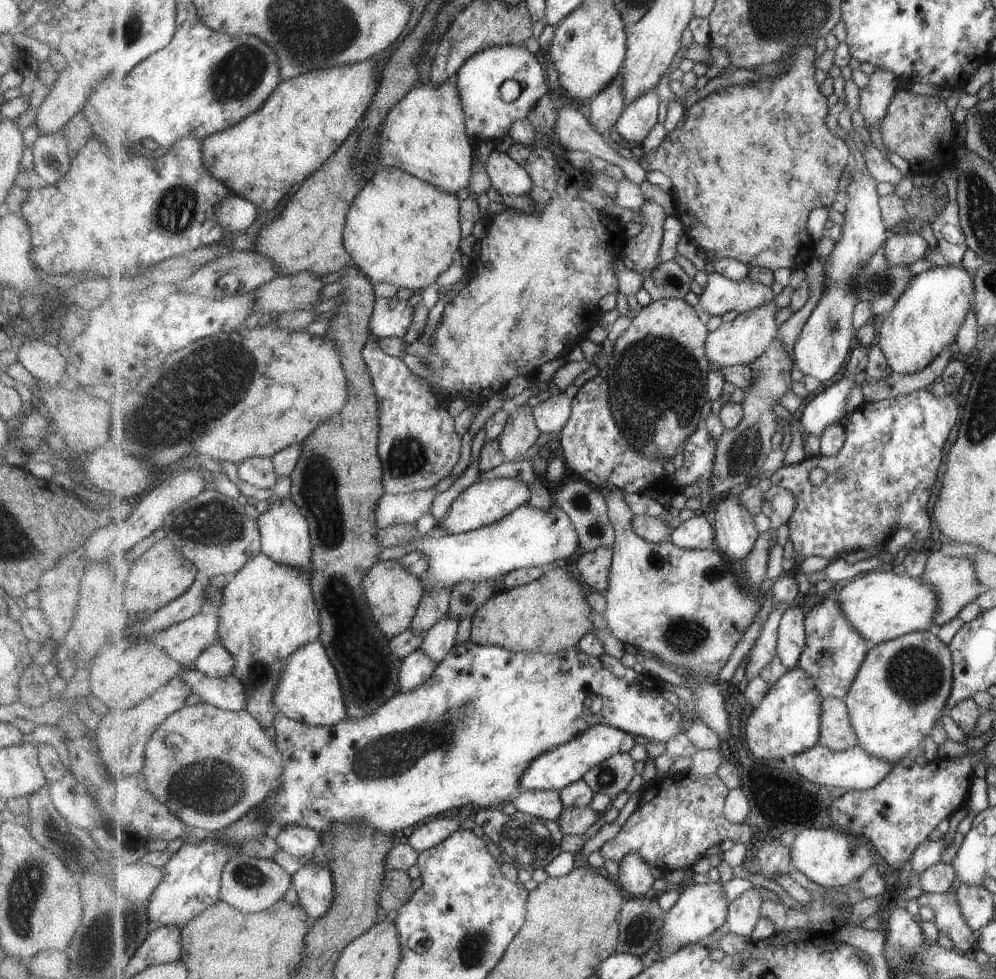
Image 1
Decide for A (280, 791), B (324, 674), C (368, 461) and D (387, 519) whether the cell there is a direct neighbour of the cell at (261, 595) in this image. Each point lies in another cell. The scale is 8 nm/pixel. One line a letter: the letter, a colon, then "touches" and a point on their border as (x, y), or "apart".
A: touches (274, 721)
B: touches (281, 673)
C: touches (317, 605)
D: apart

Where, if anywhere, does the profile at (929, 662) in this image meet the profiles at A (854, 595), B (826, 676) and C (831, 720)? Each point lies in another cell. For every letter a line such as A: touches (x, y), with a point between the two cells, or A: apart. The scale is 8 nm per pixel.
A: touches (899, 636)
B: touches (857, 673)
C: touches (851, 721)

